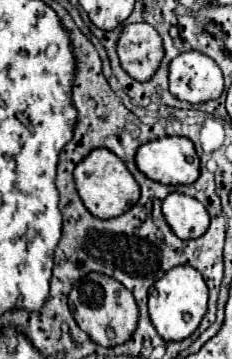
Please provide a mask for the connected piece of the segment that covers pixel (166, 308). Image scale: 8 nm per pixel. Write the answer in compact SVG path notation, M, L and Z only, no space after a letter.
M175 266L167 270L149 288L149 318L165 342L177 342L191 336L207 312L207 284L203 276L191 266Z

